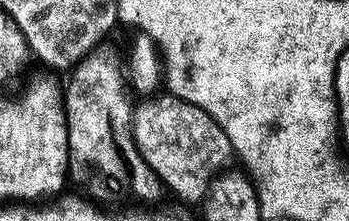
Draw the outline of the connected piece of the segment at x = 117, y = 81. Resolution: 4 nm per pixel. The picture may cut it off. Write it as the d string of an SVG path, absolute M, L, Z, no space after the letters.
M98 44L86 58L72 67L69 83L66 81L63 86L69 137L69 173L85 182L90 195L106 194L113 201L110 203L121 204L124 198L141 198L137 200L153 204L163 194L163 187L156 172L143 160L133 139L135 106L125 95L127 74L123 69L123 58L105 45Z

